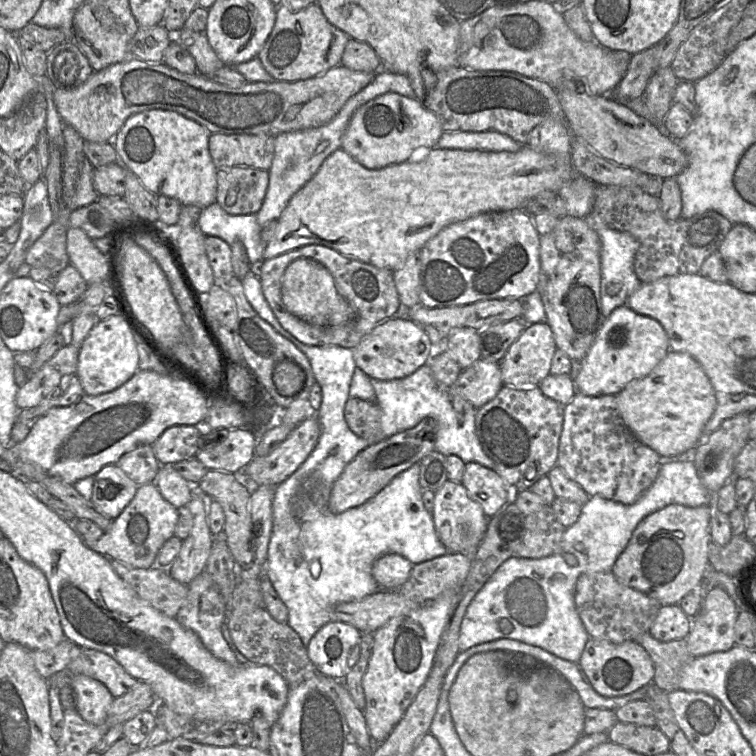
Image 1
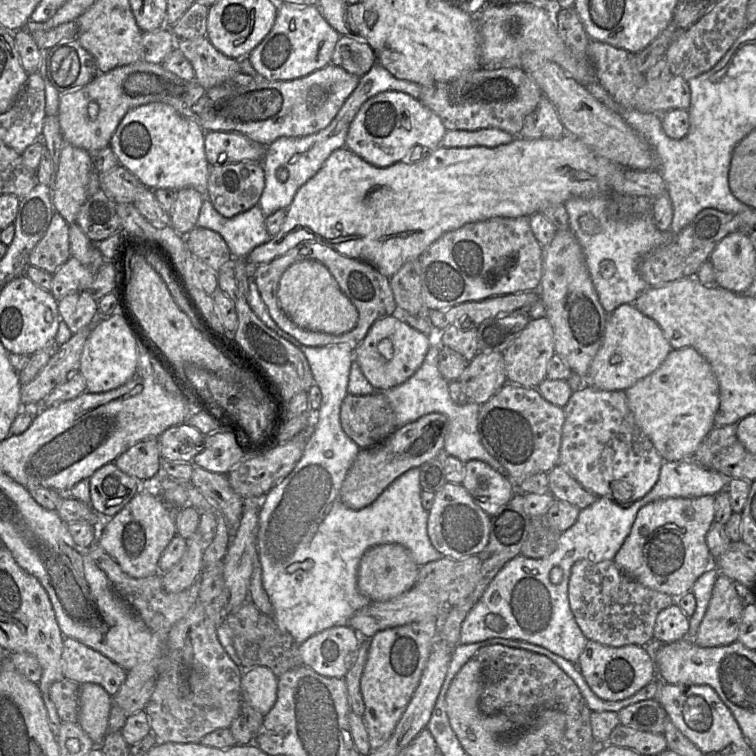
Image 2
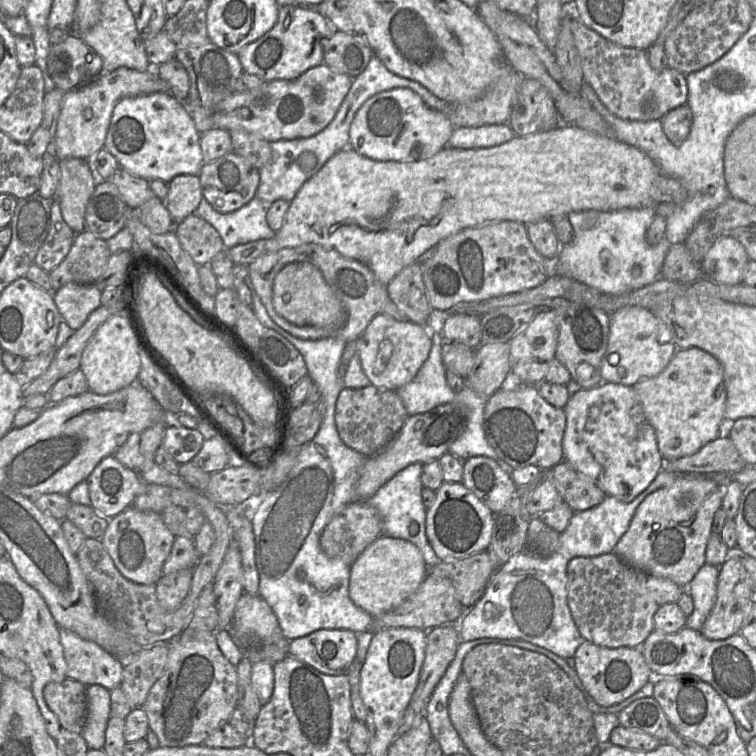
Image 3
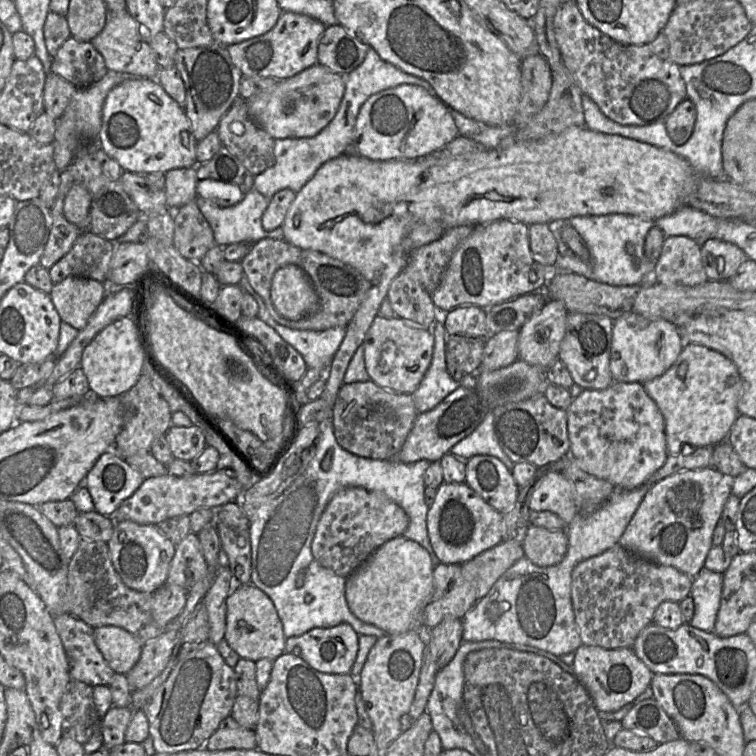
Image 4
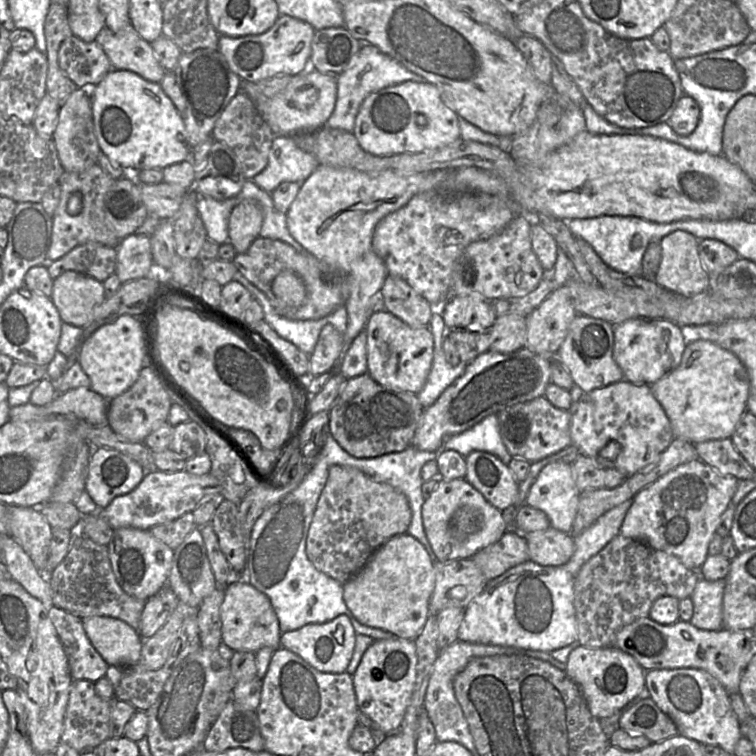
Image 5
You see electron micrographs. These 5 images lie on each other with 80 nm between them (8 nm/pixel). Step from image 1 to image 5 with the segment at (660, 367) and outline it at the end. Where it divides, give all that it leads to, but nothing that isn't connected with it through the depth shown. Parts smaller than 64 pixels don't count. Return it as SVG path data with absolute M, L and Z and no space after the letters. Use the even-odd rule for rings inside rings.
M696 334L695 337L689 338L688 336L677 368L651 384L650 389L670 421L674 438L682 438L695 444L708 440L731 438L741 417L747 411L750 379L745 366L736 355Z

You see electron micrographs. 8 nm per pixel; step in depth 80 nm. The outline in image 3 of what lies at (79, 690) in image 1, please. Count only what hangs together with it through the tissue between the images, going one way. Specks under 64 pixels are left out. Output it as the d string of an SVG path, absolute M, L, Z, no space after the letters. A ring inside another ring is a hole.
M102 685L87 686L87 719L82 731L90 750L103 749L111 717L111 691Z

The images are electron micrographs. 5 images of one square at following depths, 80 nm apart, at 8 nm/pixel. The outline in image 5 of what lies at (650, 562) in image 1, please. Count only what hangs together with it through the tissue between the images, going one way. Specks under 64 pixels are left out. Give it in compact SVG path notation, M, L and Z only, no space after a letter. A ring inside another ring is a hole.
M699 458L680 464L633 497L620 535L673 555L686 568L698 571L708 556L710 541L738 482L734 476L720 474Z

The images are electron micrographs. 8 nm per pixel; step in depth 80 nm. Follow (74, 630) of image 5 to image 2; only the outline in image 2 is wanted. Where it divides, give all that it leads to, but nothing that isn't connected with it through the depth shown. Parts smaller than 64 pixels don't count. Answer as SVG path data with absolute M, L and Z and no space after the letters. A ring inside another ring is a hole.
M65 637L62 654L64 678L79 685L101 685L112 697L124 683L127 671L101 652L80 641Z

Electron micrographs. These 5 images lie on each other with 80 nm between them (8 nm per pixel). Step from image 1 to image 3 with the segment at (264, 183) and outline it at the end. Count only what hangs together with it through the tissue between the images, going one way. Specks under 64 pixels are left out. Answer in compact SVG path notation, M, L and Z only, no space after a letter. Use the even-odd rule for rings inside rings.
M230 152L212 163L204 164L198 175L202 195L219 213L227 214L240 209L256 197L260 172L245 158Z

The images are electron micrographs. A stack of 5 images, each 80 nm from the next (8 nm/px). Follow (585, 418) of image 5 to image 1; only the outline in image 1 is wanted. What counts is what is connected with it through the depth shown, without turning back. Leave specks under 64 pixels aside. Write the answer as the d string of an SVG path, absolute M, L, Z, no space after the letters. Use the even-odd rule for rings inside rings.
M577 392L564 406L564 422L558 449L558 463L564 473L590 496L601 496L624 505L634 504L658 476L663 459L640 442L625 425L615 395L587 396Z

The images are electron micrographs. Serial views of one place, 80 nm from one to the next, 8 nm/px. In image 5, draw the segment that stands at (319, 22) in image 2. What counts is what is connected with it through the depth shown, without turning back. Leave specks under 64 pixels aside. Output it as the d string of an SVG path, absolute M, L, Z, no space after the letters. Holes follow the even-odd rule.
M280 15L275 24L260 35L237 38L219 36L218 50L243 82L256 83L275 76L296 76L310 67L311 41L315 32L307 22Z

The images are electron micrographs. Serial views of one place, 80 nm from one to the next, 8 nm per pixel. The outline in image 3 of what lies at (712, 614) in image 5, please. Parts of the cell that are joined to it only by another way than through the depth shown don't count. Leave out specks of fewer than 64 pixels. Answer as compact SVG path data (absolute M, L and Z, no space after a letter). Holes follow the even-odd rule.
M705 563L687 586L694 611L687 617L686 625L693 630L702 629L715 604L719 569L720 567Z

